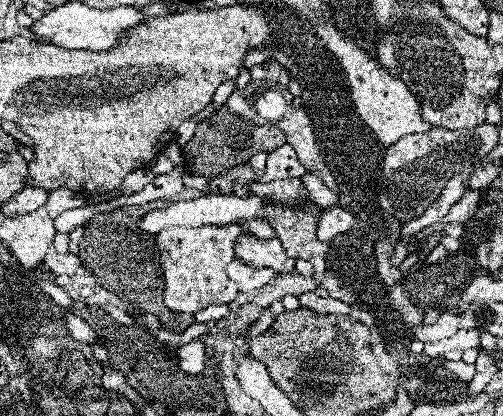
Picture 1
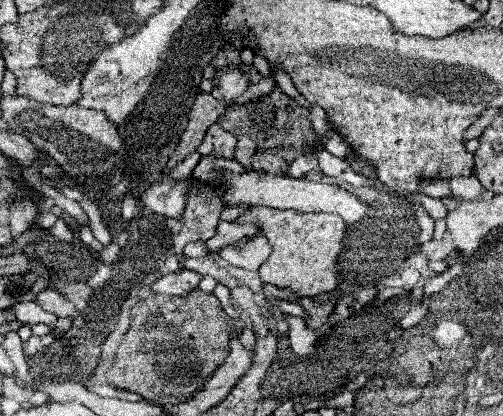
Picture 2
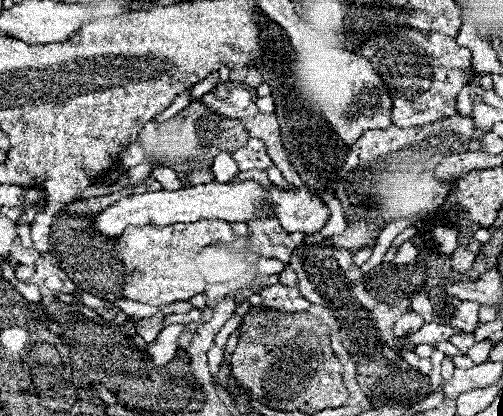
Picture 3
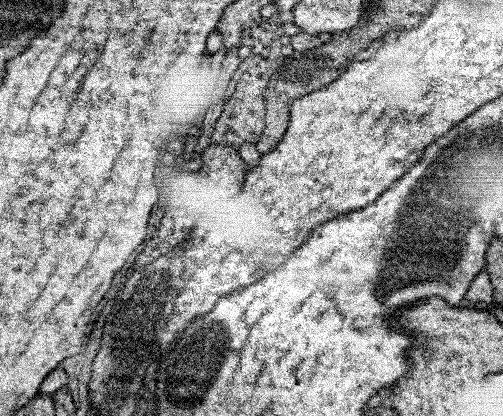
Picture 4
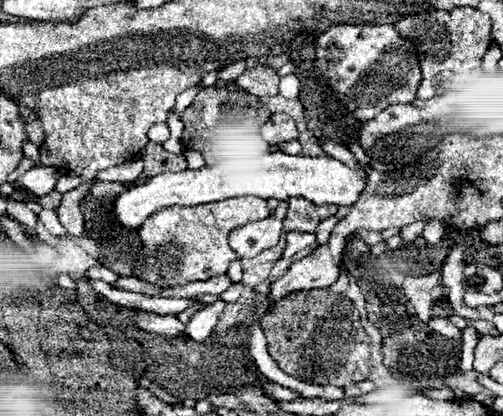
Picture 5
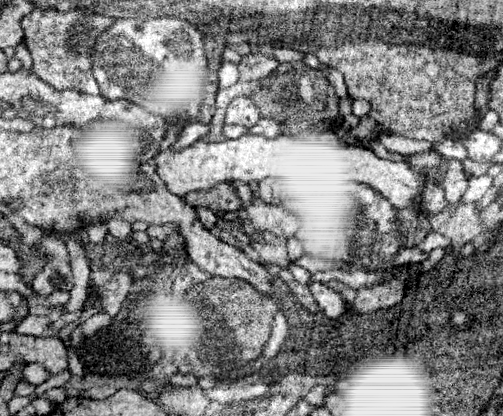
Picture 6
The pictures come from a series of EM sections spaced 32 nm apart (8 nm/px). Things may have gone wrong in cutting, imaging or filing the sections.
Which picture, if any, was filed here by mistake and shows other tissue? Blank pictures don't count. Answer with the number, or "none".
4

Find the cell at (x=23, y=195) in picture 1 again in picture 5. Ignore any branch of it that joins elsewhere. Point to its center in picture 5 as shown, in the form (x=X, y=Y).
(x=40, y=181)

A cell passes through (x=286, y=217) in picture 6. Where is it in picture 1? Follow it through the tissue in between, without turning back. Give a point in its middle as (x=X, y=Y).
(x=246, y=279)

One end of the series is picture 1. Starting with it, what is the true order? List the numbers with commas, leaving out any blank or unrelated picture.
1, 2, 3, 5, 6

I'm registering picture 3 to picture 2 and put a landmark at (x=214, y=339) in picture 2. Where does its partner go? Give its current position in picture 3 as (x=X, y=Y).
(x=248, y=354)

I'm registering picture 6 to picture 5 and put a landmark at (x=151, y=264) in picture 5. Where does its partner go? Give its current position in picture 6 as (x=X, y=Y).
(x=378, y=238)

